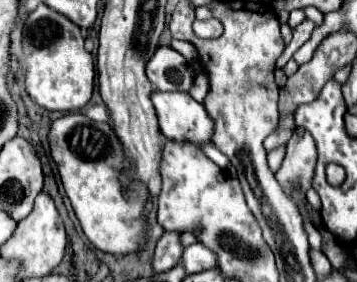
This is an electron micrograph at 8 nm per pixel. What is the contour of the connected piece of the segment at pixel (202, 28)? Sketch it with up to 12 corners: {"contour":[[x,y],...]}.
{"contour":[[195,19],[193,31],[201,39],[215,39],[223,33],[217,19]]}

